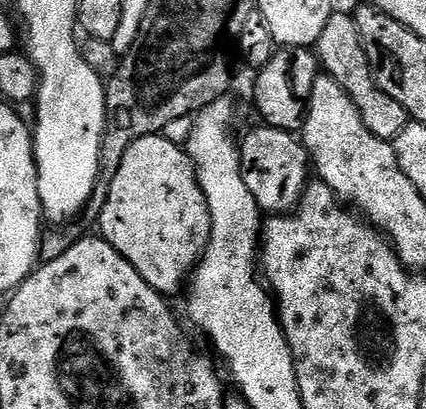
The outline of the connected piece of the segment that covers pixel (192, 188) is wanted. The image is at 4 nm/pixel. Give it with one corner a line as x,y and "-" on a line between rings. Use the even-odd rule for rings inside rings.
162,135
131,142
121,159
121,167
107,185
105,207
97,228
103,240
108,241
139,272
149,287
164,295
172,295
182,285
184,288
211,238
211,216
186,148
174,145

